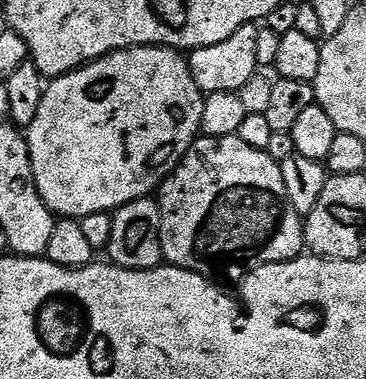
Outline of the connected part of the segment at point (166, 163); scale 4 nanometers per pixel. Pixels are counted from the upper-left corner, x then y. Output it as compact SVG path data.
M133 45L129 49L117 49L114 53L108 53L106 57L100 57L98 61L88 62L80 69L73 69L69 73L64 73L62 77L52 78L46 84L43 103L39 103L39 112L35 114L35 123L27 126L31 165L43 203L47 203L49 210L58 218L80 219L96 213L113 213L135 199L156 194L201 133L205 99L206 94L201 92L201 88L191 75L186 54L176 49L168 49L166 45Z

